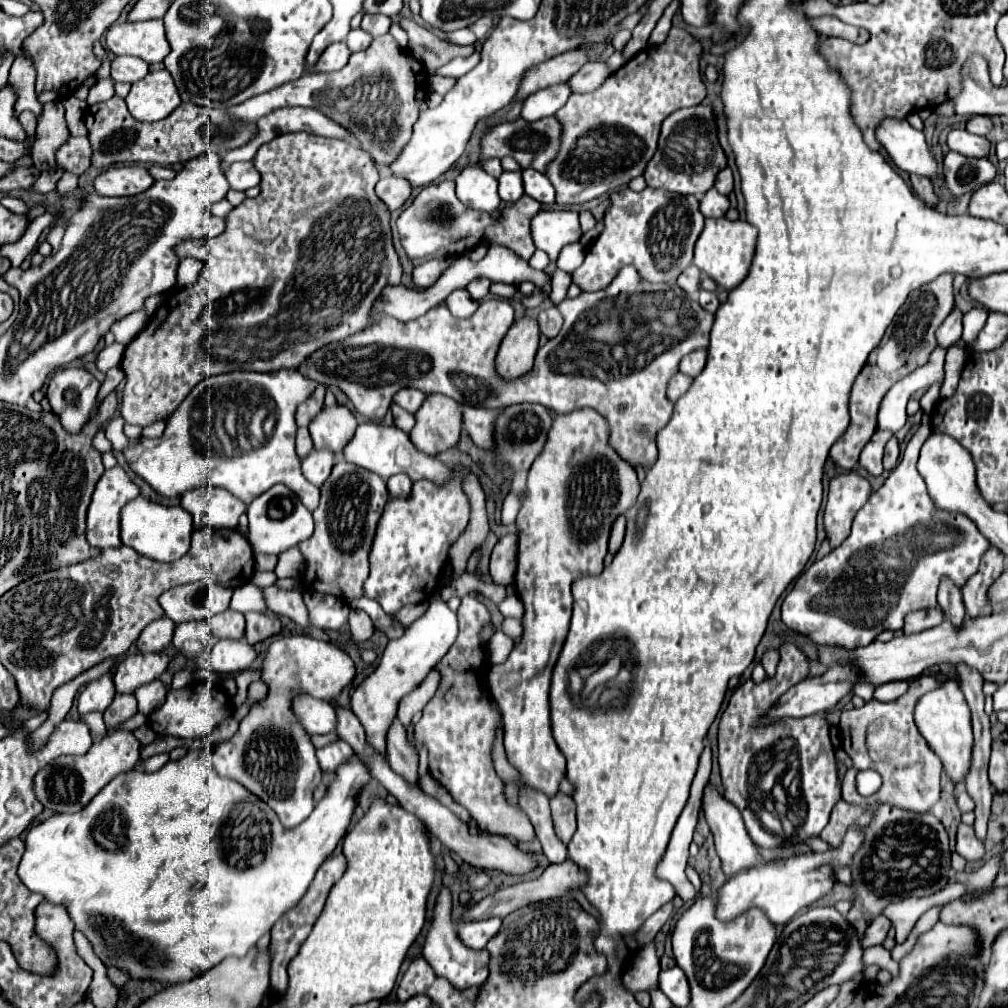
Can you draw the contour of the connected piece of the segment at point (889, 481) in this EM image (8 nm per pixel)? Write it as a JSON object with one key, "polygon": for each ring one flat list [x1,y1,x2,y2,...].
{"polygon":[[924,416,918,430,906,444,900,464,890,472,882,488,874,492,864,508,860,508,860,512,856,514,850,536,840,546,832,548,830,554,826,554,822,560,804,570,794,582,782,604,782,622,788,628,810,636,816,644,824,646,838,646,844,650,868,646,882,630,902,630,904,616,908,612,936,606,936,592,942,576,950,576,956,586,962,588,968,580,968,574,976,572,976,566,980,564,980,558,990,542,976,530,976,524,970,518,936,510,936,506,932,506,932,500,928,498,924,480,916,470,918,452,930,434,932,426,930,420]]}

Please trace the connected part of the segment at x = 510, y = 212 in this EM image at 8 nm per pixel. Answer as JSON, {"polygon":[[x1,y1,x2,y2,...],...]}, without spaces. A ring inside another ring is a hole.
{"polygon":[[522,196,516,204,502,208,498,222,488,226,484,232,486,242,506,246,522,260,530,260,536,250,530,236,530,220,538,210,540,202,528,196]]}

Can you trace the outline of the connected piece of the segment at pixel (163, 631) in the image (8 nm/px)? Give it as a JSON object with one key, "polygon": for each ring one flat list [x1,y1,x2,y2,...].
{"polygon":[[166,616,154,620,152,624,148,624,142,630,142,634,140,634,138,642,136,642,138,650,144,652,144,654,146,652,162,652,170,644,170,640,172,640,174,626,176,624,170,618,166,618]]}

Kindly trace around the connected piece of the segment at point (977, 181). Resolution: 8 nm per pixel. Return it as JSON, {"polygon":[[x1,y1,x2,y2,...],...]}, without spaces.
{"polygon":[[948,152,944,156,944,180,952,196,962,196,978,190,982,184,992,182,996,168,988,158,966,158]]}

